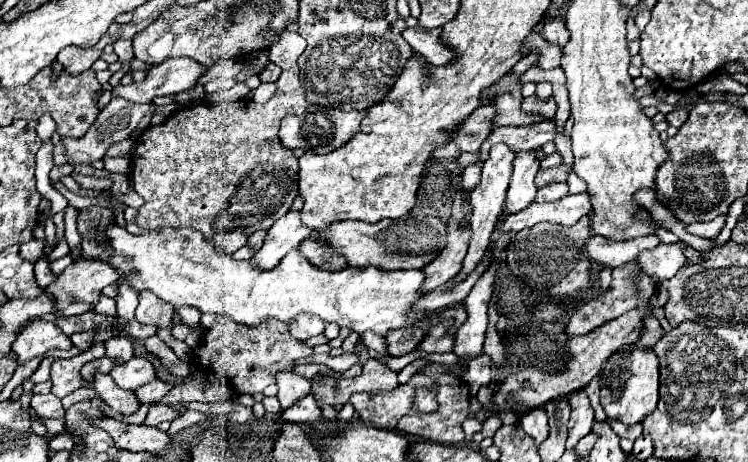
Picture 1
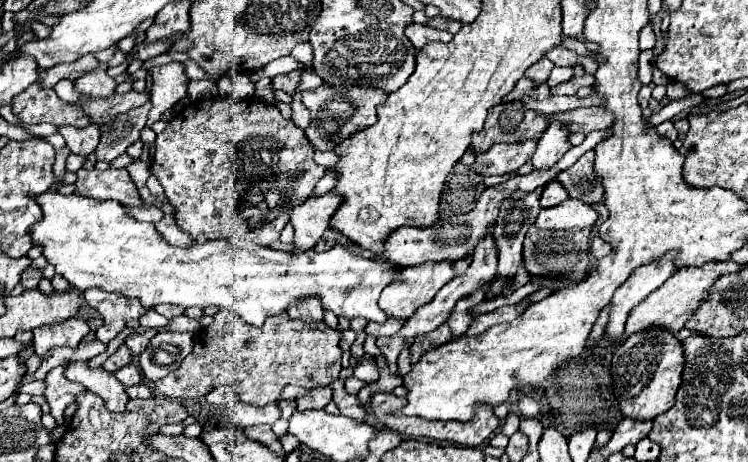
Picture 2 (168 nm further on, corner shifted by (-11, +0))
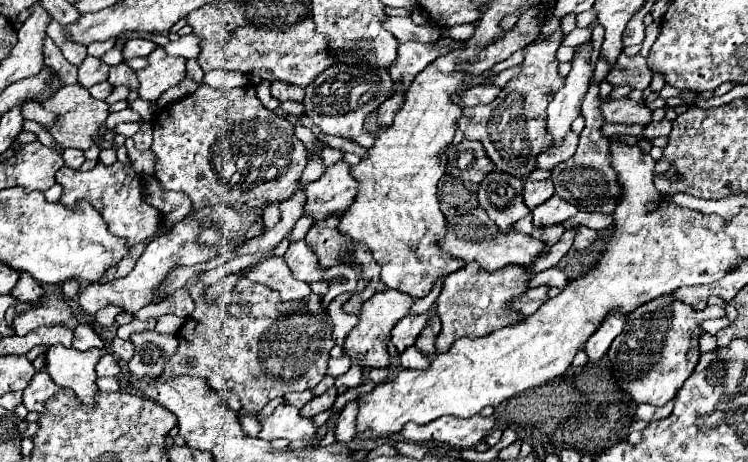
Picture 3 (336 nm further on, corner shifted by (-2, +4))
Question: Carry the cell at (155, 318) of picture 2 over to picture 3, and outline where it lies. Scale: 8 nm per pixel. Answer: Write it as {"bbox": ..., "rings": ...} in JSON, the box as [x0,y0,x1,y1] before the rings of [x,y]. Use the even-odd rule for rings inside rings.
{"bbox":[156,314,184,334],"rings":[[[172,314],[160,316],[160,318],[158,318],[156,330],[158,330],[158,332],[164,332],[164,334],[178,334],[178,330],[182,328],[182,322],[184,322],[182,318],[172,316]]]}

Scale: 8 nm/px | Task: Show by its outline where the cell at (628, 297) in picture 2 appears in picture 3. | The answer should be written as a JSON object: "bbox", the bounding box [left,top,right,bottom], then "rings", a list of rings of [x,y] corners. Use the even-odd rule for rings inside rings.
{"bbox":[584,314,624,362],"rings":[[[612,314],[606,322],[602,322],[602,326],[588,338],[584,352],[588,354],[588,362],[598,362],[610,348],[612,340],[622,332],[624,328],[624,320],[622,314]]]}

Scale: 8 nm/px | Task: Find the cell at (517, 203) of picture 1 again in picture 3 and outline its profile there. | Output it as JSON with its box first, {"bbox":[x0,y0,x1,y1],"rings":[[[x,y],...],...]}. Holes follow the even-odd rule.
{"bbox":[548,42,592,146],"rings":[[[590,42],[578,46],[576,56],[572,60],[572,70],[564,78],[564,86],[554,94],[552,102],[548,104],[548,126],[550,134],[554,134],[554,146],[558,146],[564,140],[564,136],[570,132],[570,124],[580,114],[582,98],[592,78],[590,54],[592,54]]]}

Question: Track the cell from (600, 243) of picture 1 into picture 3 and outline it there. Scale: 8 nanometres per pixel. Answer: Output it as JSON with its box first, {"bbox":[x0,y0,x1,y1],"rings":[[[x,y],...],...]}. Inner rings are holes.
{"bbox":[572,226,596,250],"rings":[[[578,226],[572,246],[574,246],[576,250],[584,250],[584,248],[588,248],[594,240],[596,240],[596,230],[590,230],[590,228],[586,228],[586,226]]]}

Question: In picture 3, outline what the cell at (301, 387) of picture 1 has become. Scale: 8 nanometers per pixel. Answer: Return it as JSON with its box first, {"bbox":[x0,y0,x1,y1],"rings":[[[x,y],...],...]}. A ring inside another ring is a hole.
{"bbox":[300,388,338,418],"rings":[[[330,388],[326,394],[314,398],[312,402],[308,402],[308,404],[300,410],[300,414],[306,416],[306,418],[314,418],[316,414],[330,410],[332,404],[334,404],[334,400],[336,400],[336,396],[338,396],[338,390],[336,390],[336,388]]]}

